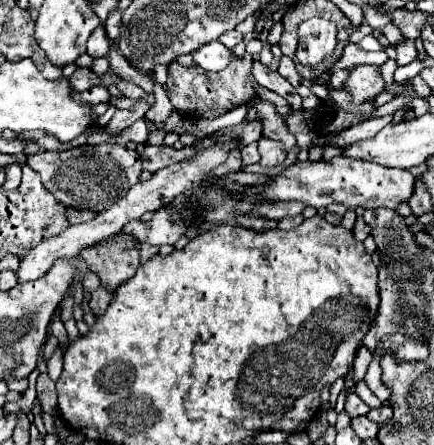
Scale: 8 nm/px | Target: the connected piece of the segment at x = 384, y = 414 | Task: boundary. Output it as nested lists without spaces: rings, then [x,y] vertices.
[[[383,404],[381,408],[371,408],[367,416],[369,416],[371,420],[375,420],[377,424],[383,424],[383,422],[387,422],[387,420],[393,416],[393,410],[391,410],[391,406]]]

